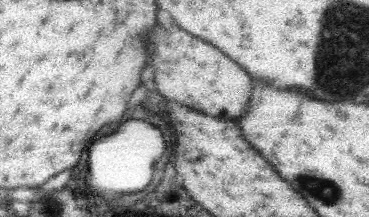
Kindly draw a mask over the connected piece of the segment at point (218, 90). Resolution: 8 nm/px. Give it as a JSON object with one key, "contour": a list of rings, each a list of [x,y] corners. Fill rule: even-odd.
{"contour":[[[156,27],[150,33],[149,49],[152,49],[150,63],[157,69],[160,95],[212,117],[226,117],[236,121],[250,111],[254,89],[251,74],[220,49],[216,49],[211,42],[198,39],[180,27],[172,29],[170,33],[162,27]]]}

